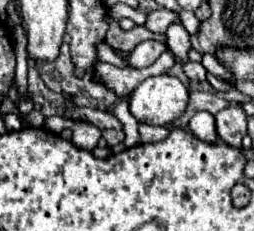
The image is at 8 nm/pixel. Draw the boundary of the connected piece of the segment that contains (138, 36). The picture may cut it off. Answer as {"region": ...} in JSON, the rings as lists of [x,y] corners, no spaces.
{"region":[[[108,18],[108,24],[110,24],[110,30],[108,30],[108,36],[106,36],[106,44],[110,44],[114,50],[120,50],[120,52],[126,52],[126,54],[130,54],[144,40],[158,40],[158,42],[164,42],[164,44],[168,42],[166,34],[154,34],[146,26],[136,26],[132,30],[124,32],[124,30],[120,30],[120,26],[114,18]]]}

